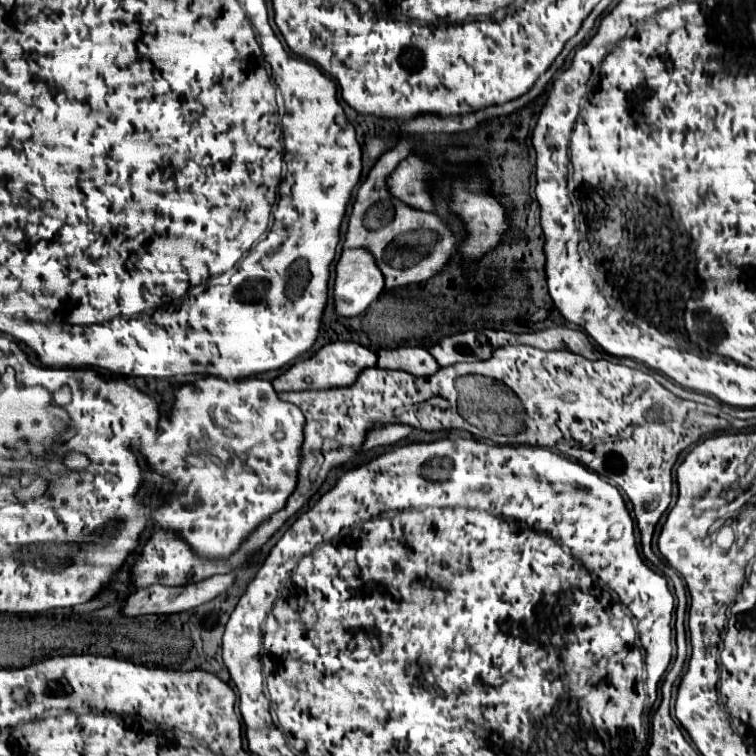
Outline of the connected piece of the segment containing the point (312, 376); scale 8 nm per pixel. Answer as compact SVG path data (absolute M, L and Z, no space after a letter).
M335 341L325 347L321 347L313 357L295 361L287 371L283 371L279 377L273 379L273 387L277 393L283 391L305 391L305 389L335 389L353 385L361 371L367 367L377 365L377 355L369 351L367 347L353 343L353 341Z

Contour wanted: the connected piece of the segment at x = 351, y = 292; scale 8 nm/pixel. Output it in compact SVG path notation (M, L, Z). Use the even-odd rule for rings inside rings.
M343 249L343 255L337 263L337 277L335 277L335 311L343 317L355 317L363 313L371 301L379 297L379 293L385 289L385 277L381 269L377 269L377 263L373 261L373 253L369 249Z

